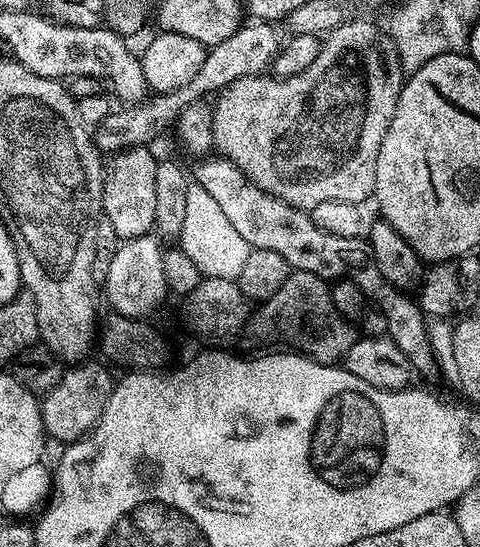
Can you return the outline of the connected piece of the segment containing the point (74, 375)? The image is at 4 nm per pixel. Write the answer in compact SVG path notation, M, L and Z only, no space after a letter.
M79 362L64 371L61 382L53 386L41 400L41 418L43 430L48 437L60 439L65 445L73 444L90 433L105 410L105 402L109 402L109 394L113 387L112 369L106 363L87 364Z

